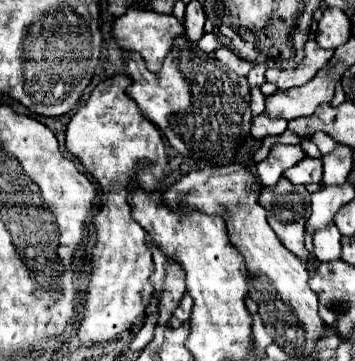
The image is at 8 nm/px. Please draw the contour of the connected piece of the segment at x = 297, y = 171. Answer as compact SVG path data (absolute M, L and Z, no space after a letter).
M306 156L304 160L300 160L292 168L288 168L284 172L284 176L294 184L310 184L310 182L320 184L320 180L322 180L322 160Z

